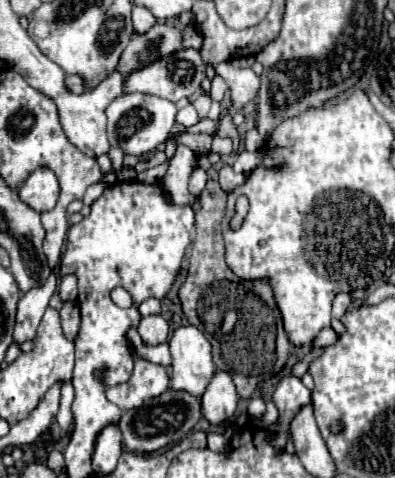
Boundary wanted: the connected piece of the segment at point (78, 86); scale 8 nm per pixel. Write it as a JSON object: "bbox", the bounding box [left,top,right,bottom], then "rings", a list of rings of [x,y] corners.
{"bbox":[66,74,86,94],"rings":[[[70,74],[70,76],[66,78],[66,86],[68,86],[70,92],[74,92],[74,94],[82,94],[82,92],[86,90],[86,82],[84,82],[84,78],[80,78],[78,74]]]}

